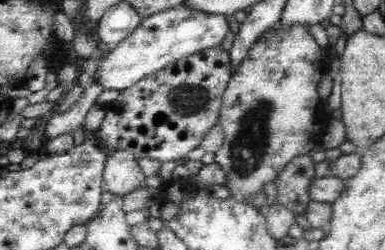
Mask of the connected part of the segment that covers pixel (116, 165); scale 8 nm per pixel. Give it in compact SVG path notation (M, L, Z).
M113 149L113 155L107 157L103 179L109 193L123 195L123 197L145 187L145 181L147 181L135 155L121 149Z

